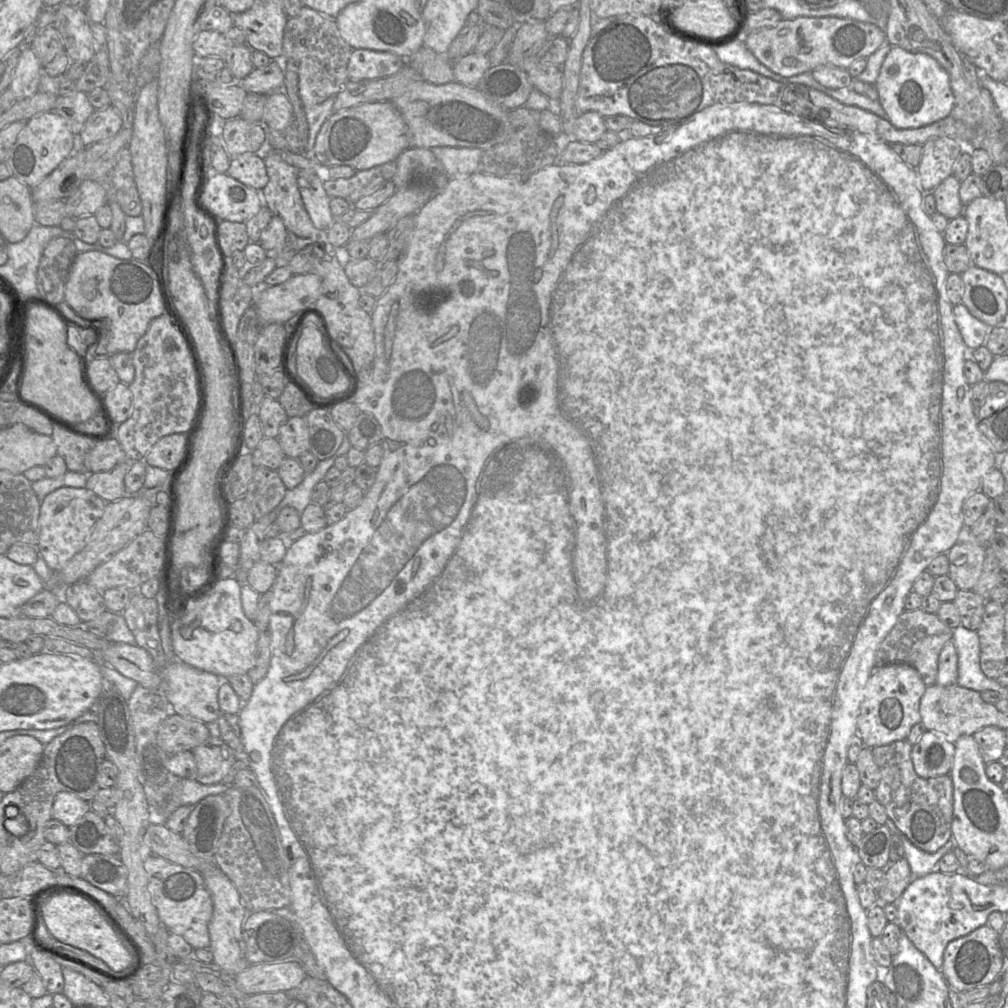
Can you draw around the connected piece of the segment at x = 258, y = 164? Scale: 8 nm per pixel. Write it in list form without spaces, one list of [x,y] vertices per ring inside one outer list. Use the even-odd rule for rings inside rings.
[[[255,153],[231,157],[227,174],[257,191],[261,191],[268,182],[264,160]]]

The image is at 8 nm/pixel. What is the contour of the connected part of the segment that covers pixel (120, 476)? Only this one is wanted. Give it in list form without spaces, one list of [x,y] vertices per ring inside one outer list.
[[[132,460],[117,464],[109,471],[88,474],[86,488],[96,493],[107,502],[114,502],[121,498],[132,496],[126,492],[124,477],[131,468]]]

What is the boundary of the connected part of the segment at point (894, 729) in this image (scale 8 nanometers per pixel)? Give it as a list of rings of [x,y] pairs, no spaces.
[[[894,663],[876,667],[863,690],[857,717],[857,733],[865,747],[906,740],[912,727],[921,721],[920,701],[926,687],[918,671],[910,665]]]

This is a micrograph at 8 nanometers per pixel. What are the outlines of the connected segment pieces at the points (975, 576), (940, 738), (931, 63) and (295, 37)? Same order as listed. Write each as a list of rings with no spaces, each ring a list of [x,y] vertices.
[[[962,538],[947,552],[948,576],[960,590],[973,590],[983,570],[986,546],[969,538]]]
[[[926,730],[912,745],[914,770],[922,778],[949,775],[955,755],[955,744],[939,733]]]
[[[892,46],[886,55],[875,86],[887,119],[898,129],[920,128],[948,117],[954,105],[947,71],[930,55]]]
[[[303,6],[299,14],[296,15],[295,17],[288,18],[285,28],[284,28],[284,35],[283,35],[283,57],[291,59],[297,66],[299,96],[300,96],[300,99],[301,99],[301,102],[304,108],[320,104],[324,102],[325,100],[327,100],[328,98],[334,97],[338,92],[340,92],[340,90],[343,88],[346,81],[348,80],[347,66],[348,66],[348,62],[349,62],[349,58],[350,58],[352,50],[353,49],[351,48],[351,46],[340,35],[335,19],[327,15],[324,15],[316,10],[313,10],[307,6]]]

